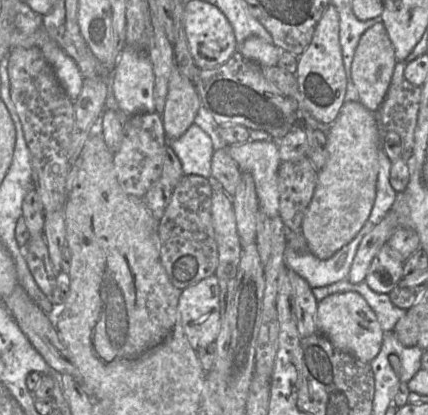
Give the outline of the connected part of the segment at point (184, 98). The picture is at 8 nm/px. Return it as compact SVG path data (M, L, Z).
M175 64L168 85L164 111L160 114L168 139L181 137L194 123L201 106L194 83Z

